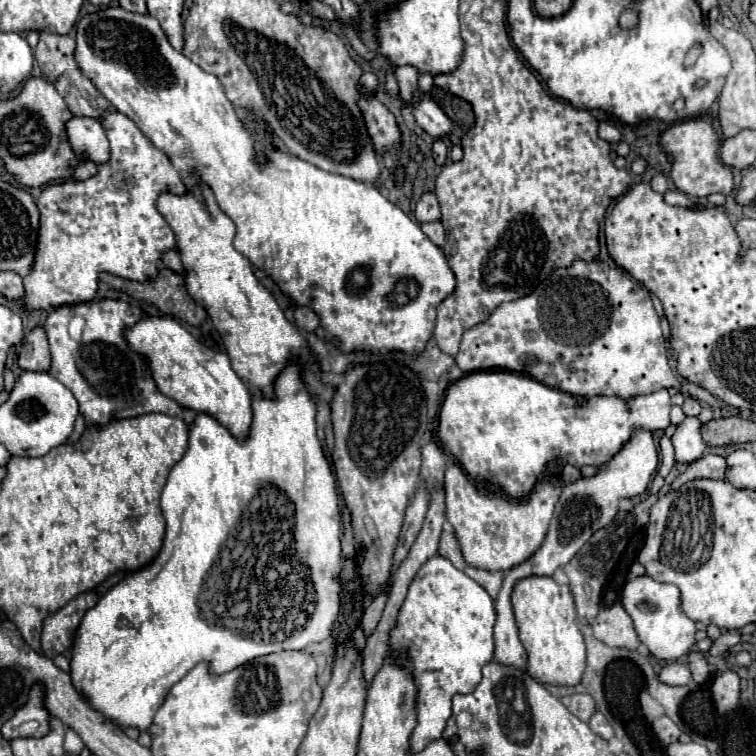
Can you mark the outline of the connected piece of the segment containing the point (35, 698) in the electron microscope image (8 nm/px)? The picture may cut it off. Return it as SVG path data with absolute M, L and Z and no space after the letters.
M40 685L32 687L32 691L28 695L28 703L24 707L20 707L18 711L24 713L24 717L30 715L30 721L38 723L38 729L36 729L34 737L40 737L40 723L46 719L46 725L48 725L48 717L50 717L50 713L42 707L42 687Z

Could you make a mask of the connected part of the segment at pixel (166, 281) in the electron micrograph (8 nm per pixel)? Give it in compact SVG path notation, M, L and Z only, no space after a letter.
M162 267L158 281L136 283L122 277L114 277L110 273L100 273L100 279L110 287L124 291L136 301L154 303L164 315L172 315L184 323L200 325L206 319L206 311L198 307L192 297L184 289L184 277Z

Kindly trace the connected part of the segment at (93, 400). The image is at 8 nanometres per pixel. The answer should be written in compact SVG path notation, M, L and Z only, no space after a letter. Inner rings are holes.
M104 299L104 301L88 301L76 305L62 305L52 309L50 315L46 317L44 327L52 351L52 365L48 373L74 393L86 423L104 425L112 419L138 417L142 413L166 413L184 417L186 423L194 421L196 411L190 409L182 411L182 407L174 399L162 395L156 389L156 383L150 375L148 361L142 355L132 353L122 337L122 329L134 325L142 315L144 311L136 305ZM74 317L84 319L80 339L74 339L70 335L70 323Z

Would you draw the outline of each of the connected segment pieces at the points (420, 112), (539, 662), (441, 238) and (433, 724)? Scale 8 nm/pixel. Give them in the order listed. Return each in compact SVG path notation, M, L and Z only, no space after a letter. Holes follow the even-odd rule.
M422 97L412 111L414 111L416 123L418 123L432 139L442 139L442 137L450 135L450 131L452 131L452 121L442 113L442 109L440 109L430 97Z
M540 575L524 577L514 585L512 607L520 641L528 653L528 673L536 677L540 683L552 683L552 685L580 683L578 693L586 693L582 677L586 671L584 665L588 661L588 649L602 649L600 645L606 643L598 641L594 637L592 623L586 617L578 615L570 585L558 585L554 577L540 577ZM578 617L582 617L586 623L580 625Z
M432 221L432 223L420 223L420 229L438 245L442 247L444 241L446 241L446 231L444 231L444 225L442 221Z
M434 555L416 573L406 601L398 613L398 623L390 633L390 649L408 653L408 667L418 685L418 725L410 737L410 751L422 751L430 741L440 739L452 717L452 697L472 693L482 679L482 667L494 659L494 623L496 607L484 587L456 569L448 559Z

